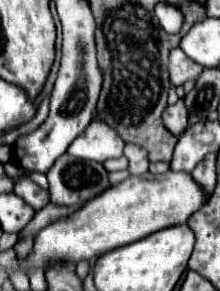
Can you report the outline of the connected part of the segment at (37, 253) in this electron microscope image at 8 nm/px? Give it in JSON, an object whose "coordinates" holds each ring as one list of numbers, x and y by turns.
{"coordinates":[[170,172,168,178,160,180,150,176,130,176,86,202,74,214,44,226,34,236,32,252,26,258,18,258,18,268,24,274,34,268,46,272,56,264,78,264,82,260,98,258,114,248,142,240,156,230,184,224,204,202,204,192,186,172]]}

